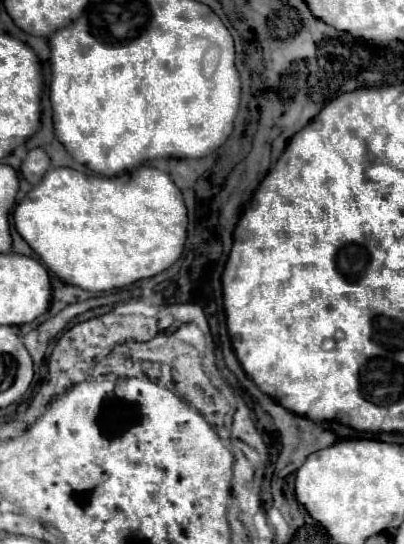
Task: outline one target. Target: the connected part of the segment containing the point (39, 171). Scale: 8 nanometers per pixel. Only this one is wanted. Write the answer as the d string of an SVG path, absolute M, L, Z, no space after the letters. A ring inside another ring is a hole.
M32 149L20 167L22 175L30 185L38 185L38 181L46 175L48 169L50 169L50 157L46 155L44 149Z

